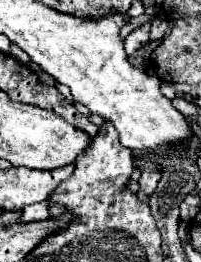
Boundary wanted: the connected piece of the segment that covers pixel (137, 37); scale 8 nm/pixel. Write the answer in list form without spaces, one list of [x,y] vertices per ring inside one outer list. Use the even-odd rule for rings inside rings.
[[[151,22],[139,26],[137,30],[133,30],[133,32],[125,38],[125,52],[127,52],[127,56],[133,56],[133,54],[143,46],[143,42],[147,44],[147,40],[149,40],[149,26],[151,26]]]

